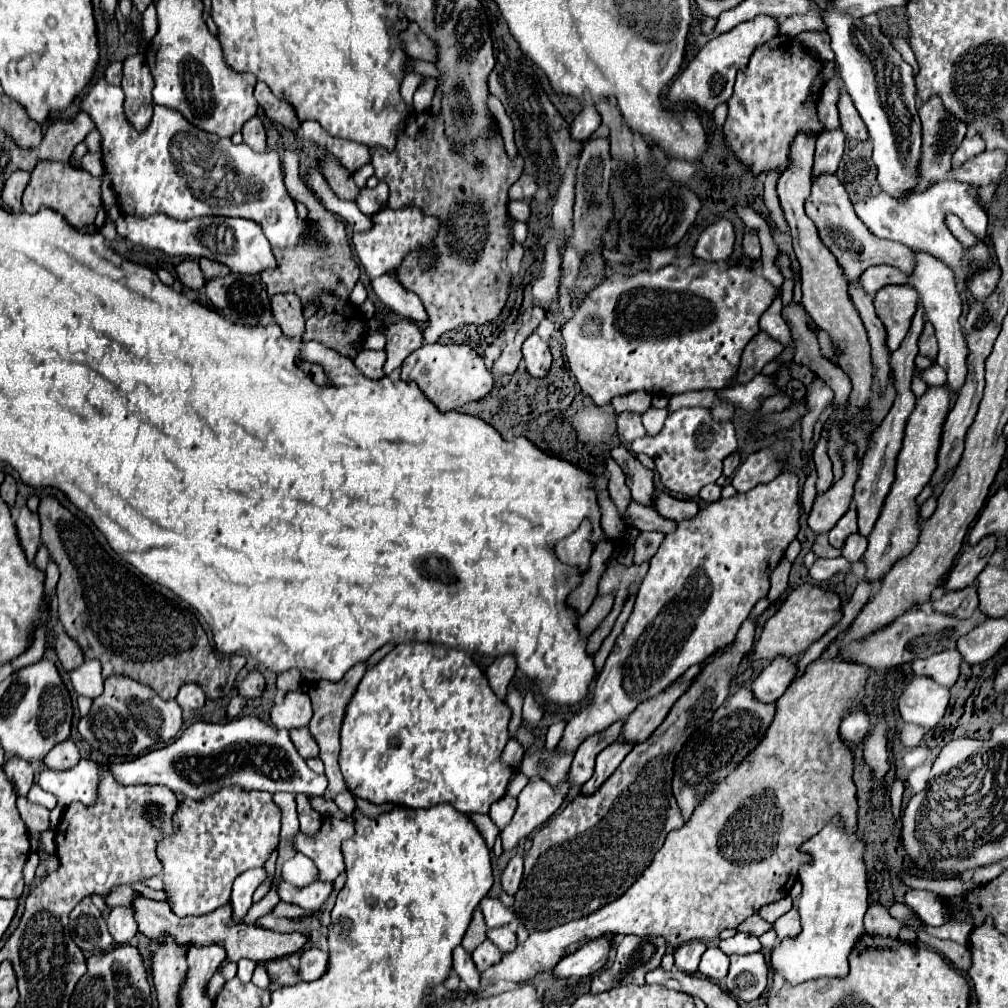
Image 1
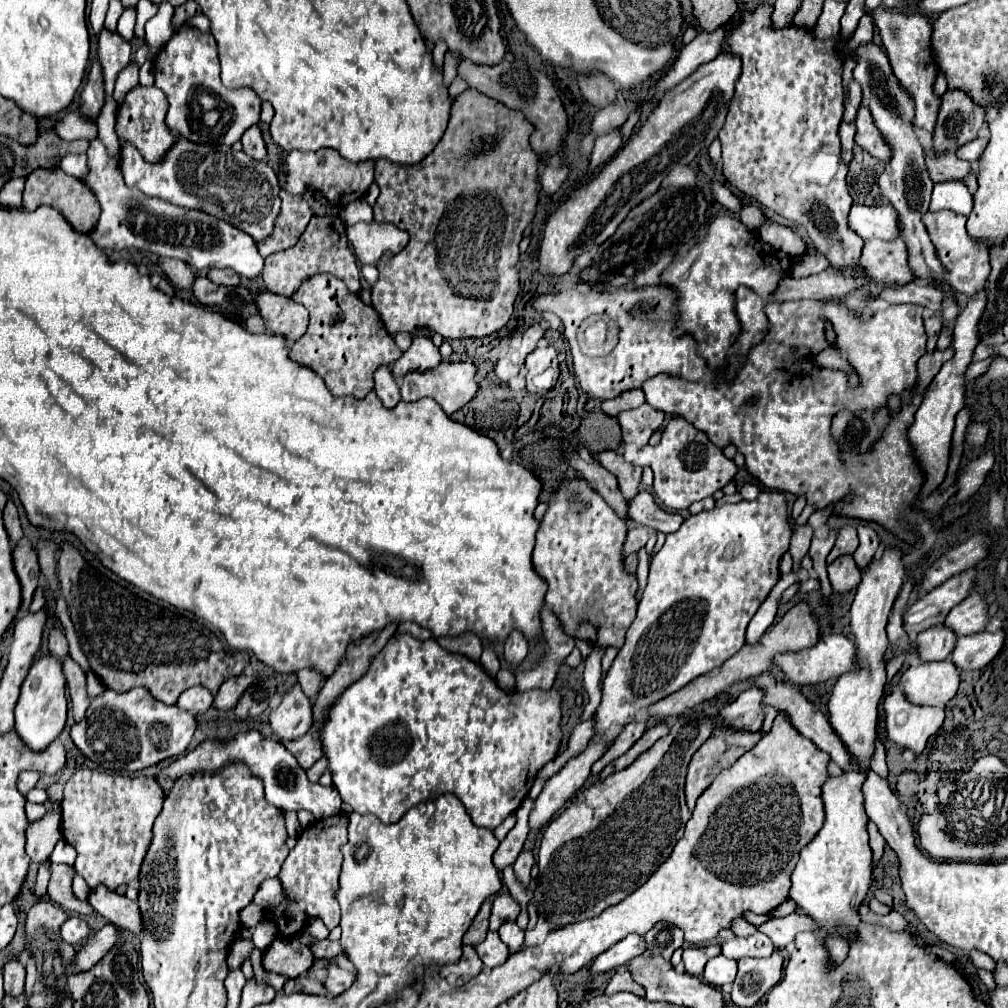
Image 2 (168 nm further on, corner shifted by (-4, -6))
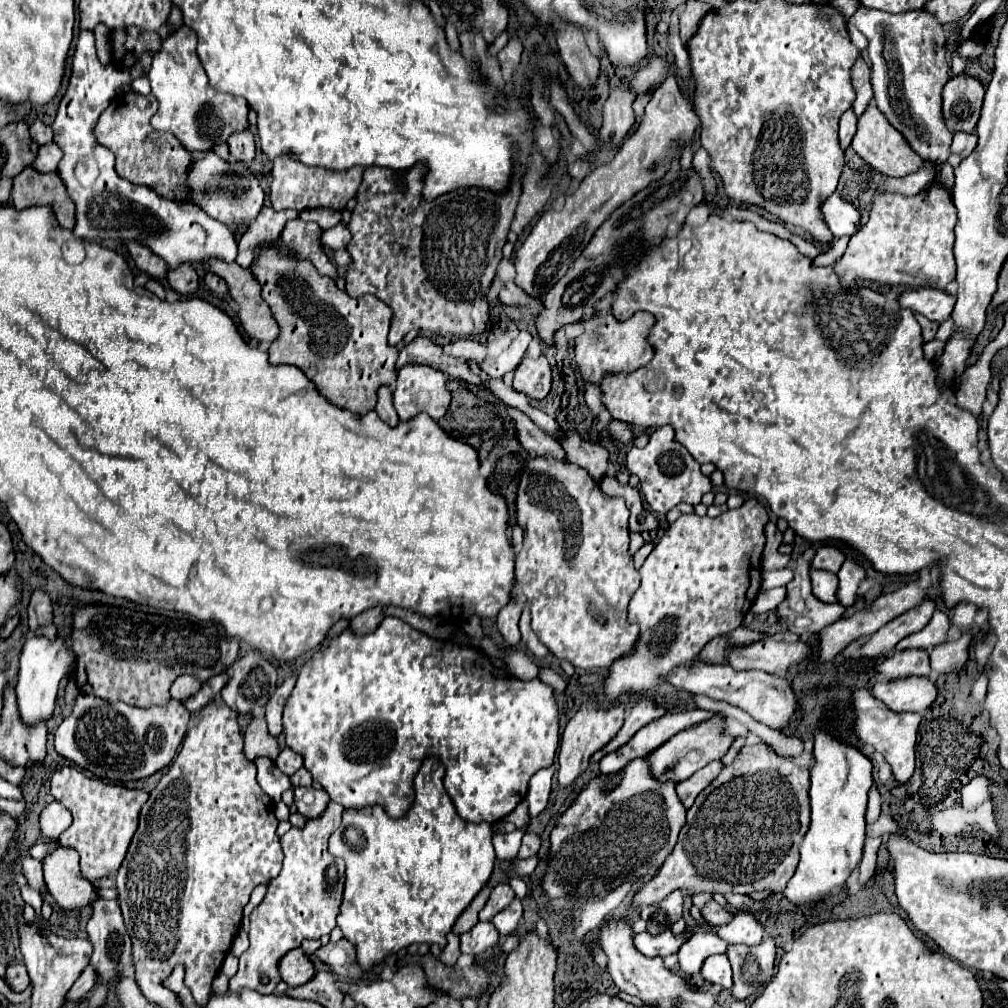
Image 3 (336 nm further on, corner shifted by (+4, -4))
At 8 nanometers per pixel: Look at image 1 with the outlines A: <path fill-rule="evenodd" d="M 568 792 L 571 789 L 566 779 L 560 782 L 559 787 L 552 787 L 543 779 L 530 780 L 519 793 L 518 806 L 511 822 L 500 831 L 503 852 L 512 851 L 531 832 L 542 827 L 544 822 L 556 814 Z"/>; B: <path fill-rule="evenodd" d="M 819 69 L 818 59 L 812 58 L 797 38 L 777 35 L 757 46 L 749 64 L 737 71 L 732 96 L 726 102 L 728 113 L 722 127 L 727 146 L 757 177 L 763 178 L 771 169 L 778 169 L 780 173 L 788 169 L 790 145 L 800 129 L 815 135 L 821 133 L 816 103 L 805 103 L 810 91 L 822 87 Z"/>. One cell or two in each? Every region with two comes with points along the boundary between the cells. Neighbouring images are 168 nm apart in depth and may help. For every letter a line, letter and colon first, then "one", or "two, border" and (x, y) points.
A: one
B: one

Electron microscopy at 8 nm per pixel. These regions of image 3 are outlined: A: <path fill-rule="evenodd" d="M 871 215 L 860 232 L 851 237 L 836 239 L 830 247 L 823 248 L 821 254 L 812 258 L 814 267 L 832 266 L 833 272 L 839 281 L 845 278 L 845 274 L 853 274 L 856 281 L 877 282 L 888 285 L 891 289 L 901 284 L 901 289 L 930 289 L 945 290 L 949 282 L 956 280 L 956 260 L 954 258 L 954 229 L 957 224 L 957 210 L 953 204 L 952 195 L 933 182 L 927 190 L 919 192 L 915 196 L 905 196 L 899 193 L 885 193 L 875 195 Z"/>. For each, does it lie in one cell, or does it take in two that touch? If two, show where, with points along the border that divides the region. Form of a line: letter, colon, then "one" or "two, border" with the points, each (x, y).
A: two, border (850, 237), (842, 254), (831, 265)

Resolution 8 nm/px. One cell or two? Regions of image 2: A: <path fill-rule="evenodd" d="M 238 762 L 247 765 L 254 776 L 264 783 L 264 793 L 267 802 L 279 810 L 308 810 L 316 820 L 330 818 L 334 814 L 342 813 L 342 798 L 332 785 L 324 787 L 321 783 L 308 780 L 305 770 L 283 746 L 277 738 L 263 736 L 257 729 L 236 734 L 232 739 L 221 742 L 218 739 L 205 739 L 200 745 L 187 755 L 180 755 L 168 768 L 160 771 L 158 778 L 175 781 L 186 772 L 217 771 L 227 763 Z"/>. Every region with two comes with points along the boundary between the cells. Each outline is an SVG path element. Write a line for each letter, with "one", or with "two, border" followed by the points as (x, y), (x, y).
A: one

